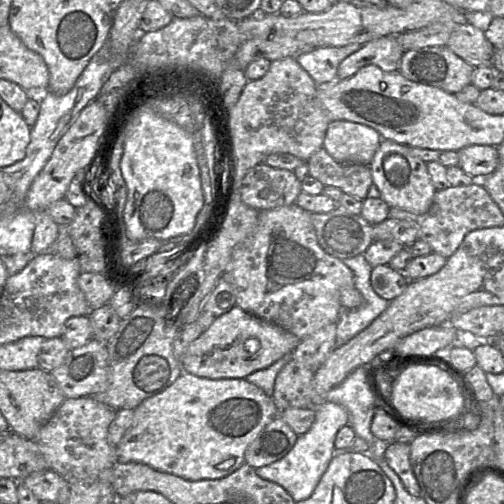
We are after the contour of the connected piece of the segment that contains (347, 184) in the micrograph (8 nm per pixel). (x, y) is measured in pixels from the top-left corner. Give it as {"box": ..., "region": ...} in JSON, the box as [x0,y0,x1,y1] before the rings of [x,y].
{"box":[306,147,373,201],"region":[[[323,147],[306,163],[309,175],[324,186],[337,187],[361,201],[367,198],[369,187],[373,184],[369,165],[338,162]]]}

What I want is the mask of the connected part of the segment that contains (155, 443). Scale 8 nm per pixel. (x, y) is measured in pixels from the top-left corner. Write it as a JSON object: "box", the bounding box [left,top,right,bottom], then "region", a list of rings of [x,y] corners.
{"box":[117,373,279,480],"region":[[[182,373],[168,388],[134,409],[133,423],[117,446],[121,463],[142,463],[186,480],[221,479],[245,463],[245,452],[265,427],[279,415],[274,399],[244,378],[208,379]]]}

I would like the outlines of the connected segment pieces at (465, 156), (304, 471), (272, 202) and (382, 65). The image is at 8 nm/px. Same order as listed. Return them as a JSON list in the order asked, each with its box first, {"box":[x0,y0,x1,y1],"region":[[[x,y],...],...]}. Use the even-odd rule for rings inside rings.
[{"box":[458,145,499,180],"region":[[[470,145],[458,151],[459,167],[475,180],[487,177],[499,163],[498,149],[490,145]]]},{"box":[255,402,349,503],"region":[[[324,402],[315,408],[315,421],[312,427],[298,436],[293,448],[280,460],[255,468],[257,475],[282,486],[296,503],[308,499],[336,453],[334,442],[338,431],[348,424],[349,413],[345,407],[334,402]]]},{"box":[242,163,301,211],"region":[[[259,163],[242,180],[242,201],[258,211],[294,204],[301,193],[301,181],[293,171]]]},{"box":[337,35,404,79],"region":[[[397,35],[371,40],[340,63],[337,71],[338,79],[349,78],[367,65],[376,65],[385,72],[397,71],[403,53],[404,49]]]}]

